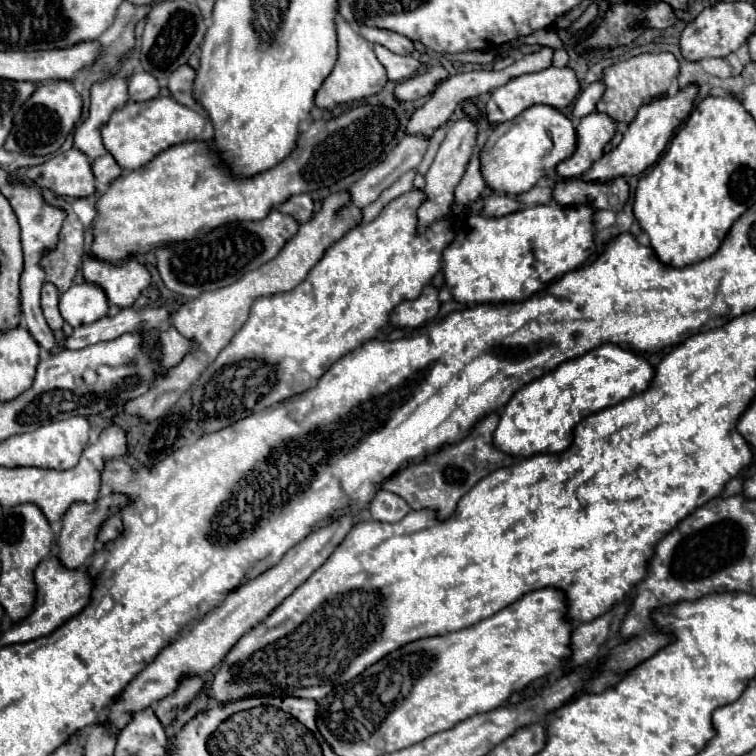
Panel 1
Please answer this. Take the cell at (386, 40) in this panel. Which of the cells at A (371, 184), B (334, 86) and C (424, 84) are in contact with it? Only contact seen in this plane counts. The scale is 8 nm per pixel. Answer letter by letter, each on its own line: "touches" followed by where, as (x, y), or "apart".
A: apart
B: touches (366, 39)
C: apart

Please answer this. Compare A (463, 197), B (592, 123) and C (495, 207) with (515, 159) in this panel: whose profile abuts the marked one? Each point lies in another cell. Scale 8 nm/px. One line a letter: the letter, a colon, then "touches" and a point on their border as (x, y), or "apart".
A: touches (480, 170)
B: touches (574, 149)
C: touches (506, 193)

